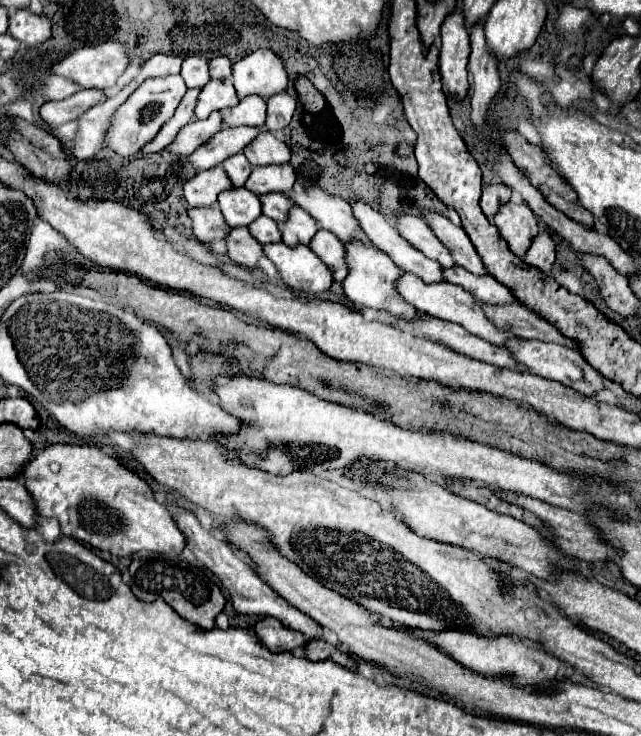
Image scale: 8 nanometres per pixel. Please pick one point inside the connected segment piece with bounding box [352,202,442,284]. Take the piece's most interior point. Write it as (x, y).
(383, 234)

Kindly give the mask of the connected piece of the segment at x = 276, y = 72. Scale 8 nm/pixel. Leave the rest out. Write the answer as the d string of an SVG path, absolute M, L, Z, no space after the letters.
M260 48L236 62L232 78L238 98L244 98L248 94L270 98L278 92L284 92L290 82L284 62L266 48Z

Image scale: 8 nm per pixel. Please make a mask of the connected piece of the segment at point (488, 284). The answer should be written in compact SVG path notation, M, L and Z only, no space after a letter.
M462 266L448 268L444 270L444 280L450 284L458 284L470 294L474 294L476 300L486 302L486 304L514 304L516 298L514 294L500 284L494 276L474 276L472 272L464 270Z

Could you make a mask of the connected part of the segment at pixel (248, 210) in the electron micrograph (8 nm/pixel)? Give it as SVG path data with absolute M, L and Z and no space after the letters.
M232 188L218 196L220 210L224 214L224 220L236 228L236 226L250 226L258 216L262 216L262 204L256 194L248 192L246 188Z

